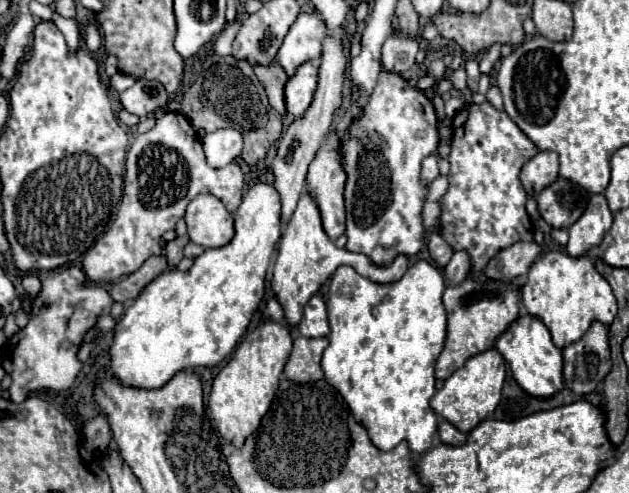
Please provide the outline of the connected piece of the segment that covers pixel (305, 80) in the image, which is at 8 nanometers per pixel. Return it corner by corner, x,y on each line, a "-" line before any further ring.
303,63
295,77
291,77
285,85
285,103
287,113
293,117
303,117
309,109
313,95
317,89
317,67
311,63

